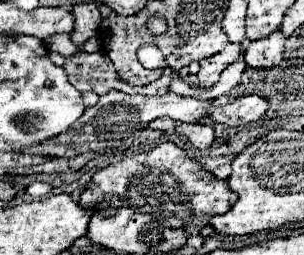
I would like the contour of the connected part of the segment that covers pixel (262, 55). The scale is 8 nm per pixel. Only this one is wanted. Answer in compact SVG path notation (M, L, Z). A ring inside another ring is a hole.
M279 31L259 41L251 41L249 47L245 49L245 61L249 67L255 69L275 67L283 61L283 45L285 45L285 37Z

